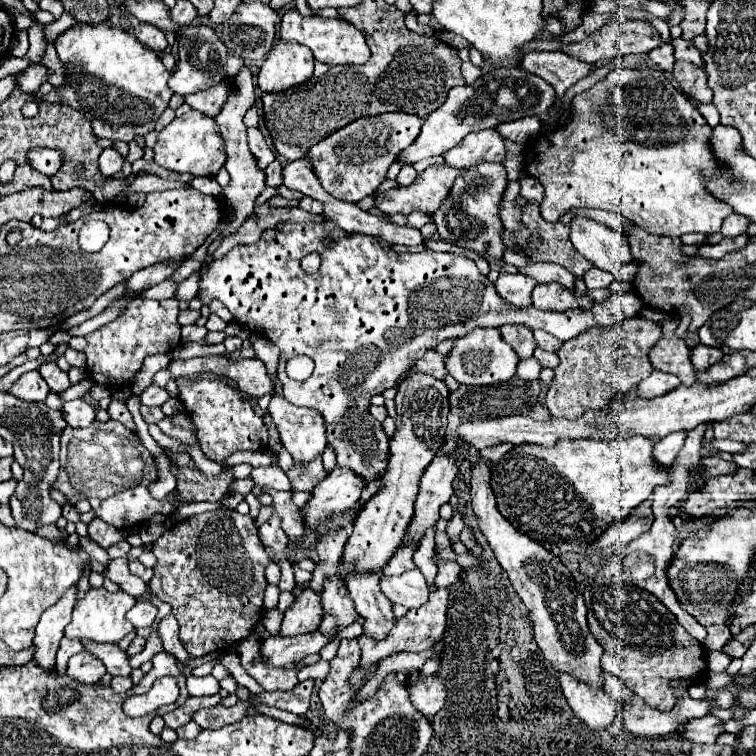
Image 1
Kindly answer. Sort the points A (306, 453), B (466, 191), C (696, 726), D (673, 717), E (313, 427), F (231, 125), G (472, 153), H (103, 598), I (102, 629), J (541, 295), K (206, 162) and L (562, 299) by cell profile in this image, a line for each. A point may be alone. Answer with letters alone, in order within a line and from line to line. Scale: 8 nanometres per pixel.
A E
B
C
D
F
G
H I
J L
K

